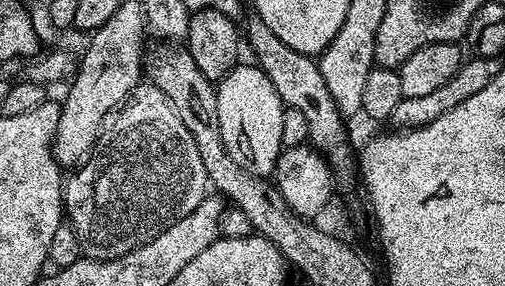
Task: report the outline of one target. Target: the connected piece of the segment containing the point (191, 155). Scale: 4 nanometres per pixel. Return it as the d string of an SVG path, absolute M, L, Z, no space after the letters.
M140 84L128 98L123 101L115 113L111 114L103 122L103 130L99 133L99 138L95 142L95 149L92 150L90 158L83 163L82 167L74 171L72 178L68 177L65 182L65 218L71 227L71 231L77 236L81 244L83 254L89 258L96 258L104 262L125 256L133 252L139 246L144 246L149 240L156 238L165 228L169 228L177 220L189 215L208 193L209 181L207 178L205 165L202 164L201 155L197 152L197 144L194 143L193 136L186 128L182 120L175 114L175 109L171 107L171 101L156 86L150 84Z

